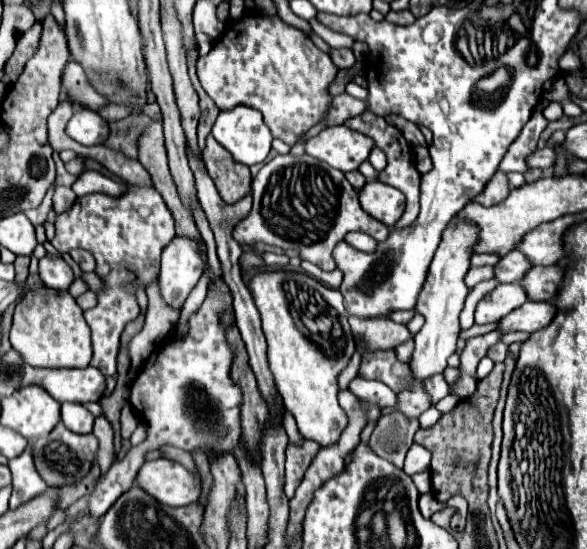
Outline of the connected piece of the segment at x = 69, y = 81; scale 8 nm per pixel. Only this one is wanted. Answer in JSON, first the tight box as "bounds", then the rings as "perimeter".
{"bounds":[62,60,106,110],"perimeter":[[[70,60],[70,62],[66,64],[64,76],[62,76],[62,86],[64,86],[64,90],[68,92],[68,96],[74,100],[76,108],[84,106],[84,108],[96,110],[96,108],[100,108],[100,106],[106,104],[106,98],[100,96],[100,94],[90,86],[86,72],[84,72],[82,66],[76,64],[74,60]]]}

